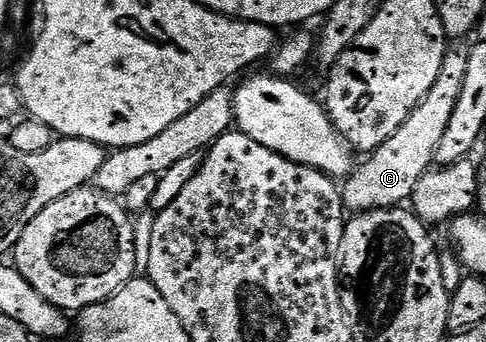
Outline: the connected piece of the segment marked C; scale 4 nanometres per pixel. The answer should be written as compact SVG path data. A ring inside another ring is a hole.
M462 46L451 47L447 51L444 62L440 65L440 75L436 78L436 86L432 86L432 90L428 90L428 94L418 104L418 108L412 110L408 122L404 122L404 126L400 126L400 130L396 130L396 134L392 138L388 138L388 142L384 142L384 146L369 153L363 159L366 161L363 164L361 161L354 171L345 177L340 191L342 203L347 213L357 214L375 212L381 208L397 208L405 205L411 199L417 183L424 178L426 172L431 170L435 163L436 150L444 139L444 132L448 130L448 122L452 122L452 114L456 111L456 102L460 102L460 90L464 90L464 78L468 75L469 58L470 53L465 47L463 49Z

